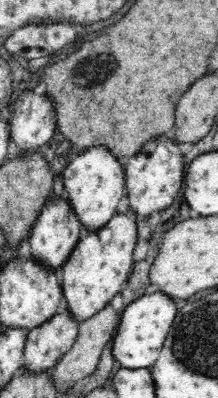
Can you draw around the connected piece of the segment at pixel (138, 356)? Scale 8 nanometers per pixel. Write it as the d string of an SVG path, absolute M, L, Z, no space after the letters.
M156 290L148 296L141 296L131 302L123 311L115 334L113 335L112 354L124 368L150 368L160 356L164 340L176 316L175 299Z

